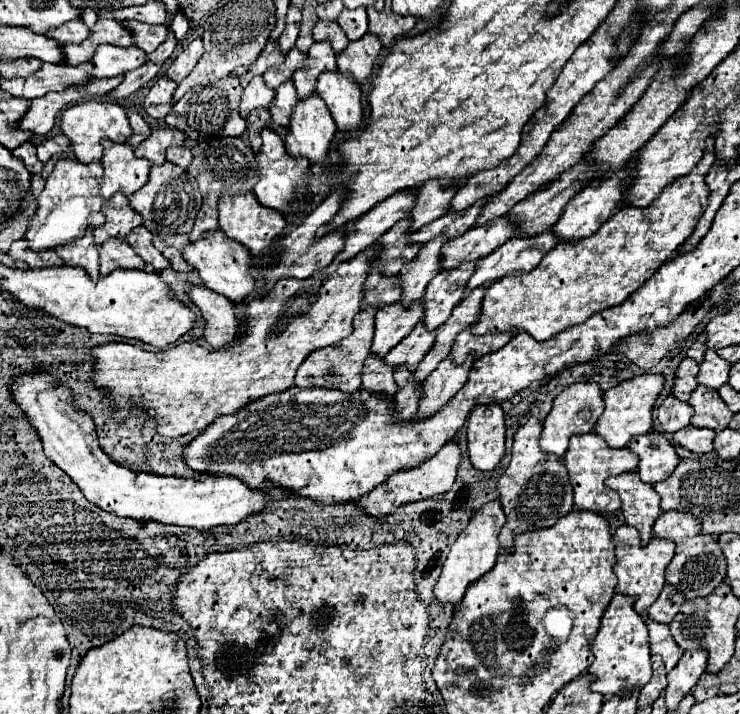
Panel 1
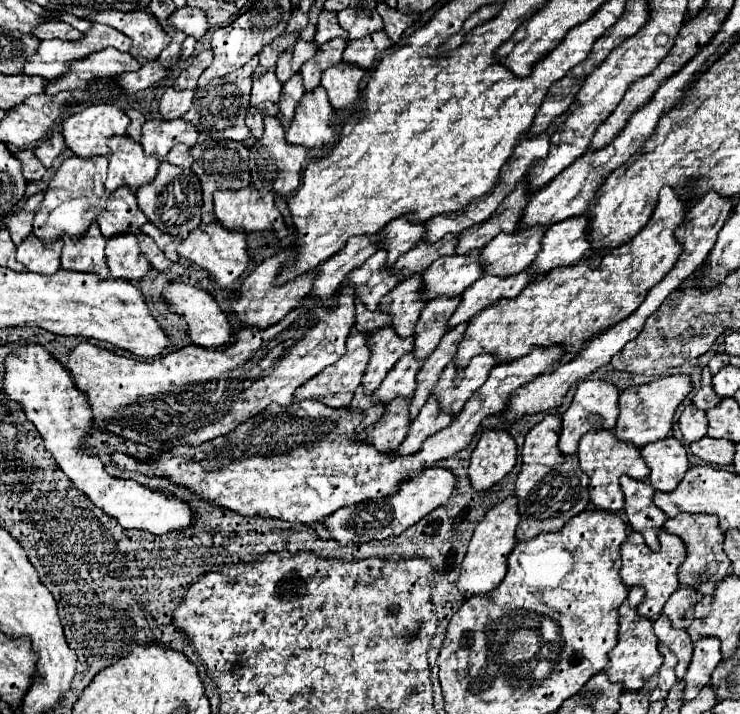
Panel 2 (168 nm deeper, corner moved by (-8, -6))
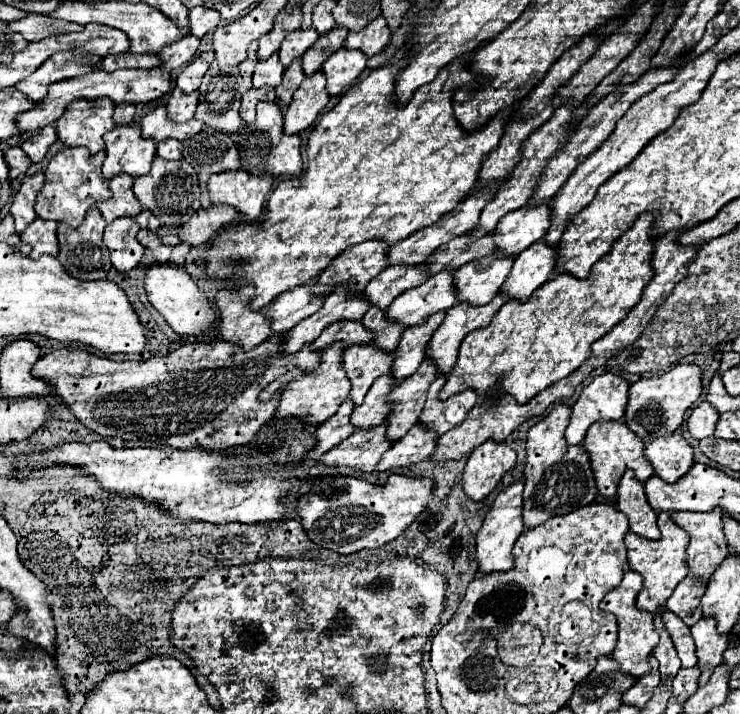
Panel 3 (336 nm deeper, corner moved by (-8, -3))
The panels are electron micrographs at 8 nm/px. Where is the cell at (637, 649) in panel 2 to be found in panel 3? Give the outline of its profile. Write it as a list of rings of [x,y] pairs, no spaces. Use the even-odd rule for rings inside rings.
[[[627,568],[625,574],[623,574],[623,580],[617,588],[613,588],[605,598],[603,598],[603,604],[605,604],[605,610],[615,614],[617,618],[617,624],[619,624],[619,638],[617,638],[617,646],[613,650],[613,658],[619,662],[621,666],[621,672],[625,674],[631,674],[635,678],[641,678],[643,674],[647,674],[651,670],[649,666],[649,654],[653,652],[655,644],[659,642],[659,634],[655,632],[655,626],[653,626],[653,614],[651,612],[645,612],[645,610],[639,610],[635,606],[635,598],[639,594],[639,590],[643,588],[643,580],[641,576]]]

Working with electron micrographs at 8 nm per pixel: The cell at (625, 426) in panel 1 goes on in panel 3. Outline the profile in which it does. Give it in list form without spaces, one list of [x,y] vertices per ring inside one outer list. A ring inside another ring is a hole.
[[[677,364],[669,372],[653,378],[641,378],[629,388],[629,404],[625,412],[625,424],[643,440],[655,440],[657,436],[673,434],[685,418],[685,412],[701,396],[701,368],[697,364]]]

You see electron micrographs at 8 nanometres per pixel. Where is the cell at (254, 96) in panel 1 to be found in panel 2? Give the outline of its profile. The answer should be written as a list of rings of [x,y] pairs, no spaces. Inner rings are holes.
[[[267,71],[263,77],[253,81],[253,91],[251,91],[251,105],[257,107],[261,103],[279,103],[281,99],[281,83],[275,77],[275,71]]]

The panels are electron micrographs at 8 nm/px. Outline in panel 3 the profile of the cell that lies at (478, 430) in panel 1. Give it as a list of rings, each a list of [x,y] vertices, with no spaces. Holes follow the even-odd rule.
[[[485,442],[477,446],[463,470],[463,492],[473,502],[481,502],[501,480],[501,476],[515,466],[517,454],[503,442]]]

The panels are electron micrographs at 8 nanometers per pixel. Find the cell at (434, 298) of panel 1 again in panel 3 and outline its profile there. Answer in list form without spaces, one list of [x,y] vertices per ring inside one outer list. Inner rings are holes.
[[[441,310],[441,312],[433,314],[425,324],[403,330],[401,340],[395,348],[395,358],[393,358],[393,366],[391,366],[393,378],[399,378],[399,382],[401,382],[403,378],[409,378],[411,374],[417,372],[419,364],[425,358],[425,348],[433,336],[433,332],[441,326],[443,318],[445,318],[445,312]]]

